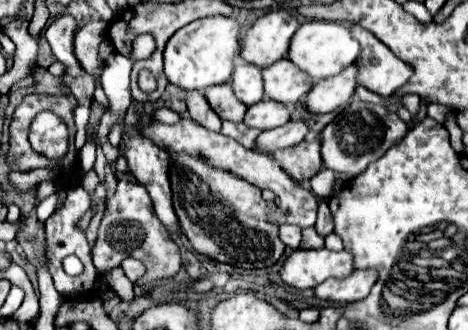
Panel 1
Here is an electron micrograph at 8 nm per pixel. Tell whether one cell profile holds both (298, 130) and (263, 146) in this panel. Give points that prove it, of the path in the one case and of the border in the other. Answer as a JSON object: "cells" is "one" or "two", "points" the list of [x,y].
{"cells":"one","points":[[280,142]]}

